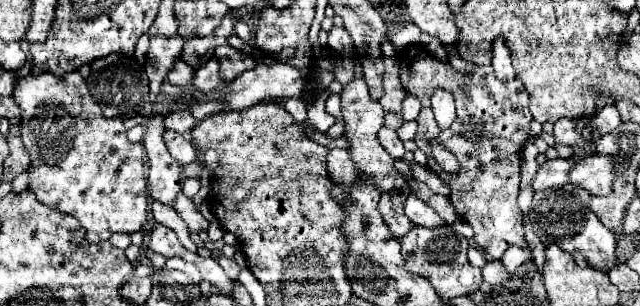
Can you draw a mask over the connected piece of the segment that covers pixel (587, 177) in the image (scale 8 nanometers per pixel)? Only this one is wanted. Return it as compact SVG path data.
M588 155L568 173L568 183L586 189L590 195L608 195L612 191L612 179L612 161L604 155Z

